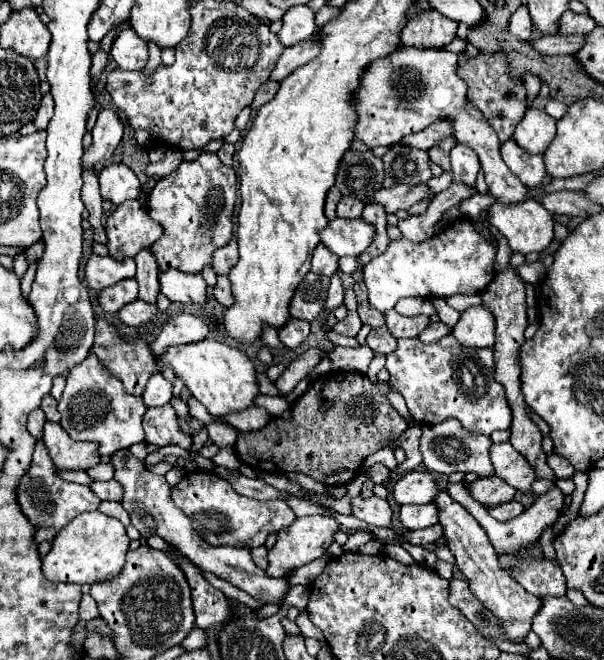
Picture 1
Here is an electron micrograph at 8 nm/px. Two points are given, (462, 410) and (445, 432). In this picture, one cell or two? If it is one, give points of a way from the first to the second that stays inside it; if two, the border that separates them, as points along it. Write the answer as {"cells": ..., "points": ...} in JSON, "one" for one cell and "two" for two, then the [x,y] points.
{"cells":"two","points":[[422,425],[440,424],[449,418],[454,418],[462,424],[463,428],[466,428],[466,431],[489,436]]}

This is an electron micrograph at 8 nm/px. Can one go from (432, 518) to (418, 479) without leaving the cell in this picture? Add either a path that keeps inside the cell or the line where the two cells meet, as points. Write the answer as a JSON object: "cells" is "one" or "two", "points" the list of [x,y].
{"cells":"two","points":[[401,506],[404,506],[405,504],[429,504],[429,502],[435,501]]}

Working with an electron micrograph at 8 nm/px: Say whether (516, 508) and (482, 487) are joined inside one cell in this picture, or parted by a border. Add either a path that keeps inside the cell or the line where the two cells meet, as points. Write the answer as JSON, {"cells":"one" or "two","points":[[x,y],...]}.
{"cells":"two","points":[[486,507],[514,500]]}

